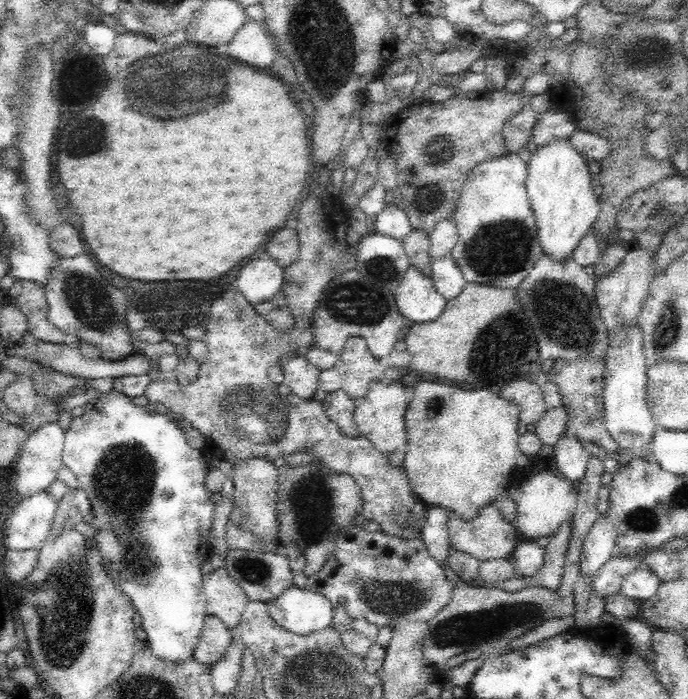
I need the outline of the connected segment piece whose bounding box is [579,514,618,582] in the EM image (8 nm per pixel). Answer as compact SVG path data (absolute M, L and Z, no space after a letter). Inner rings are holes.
M598 514L584 539L579 560L580 572L587 574L590 582L602 564L615 555L617 536L618 531L612 519Z

